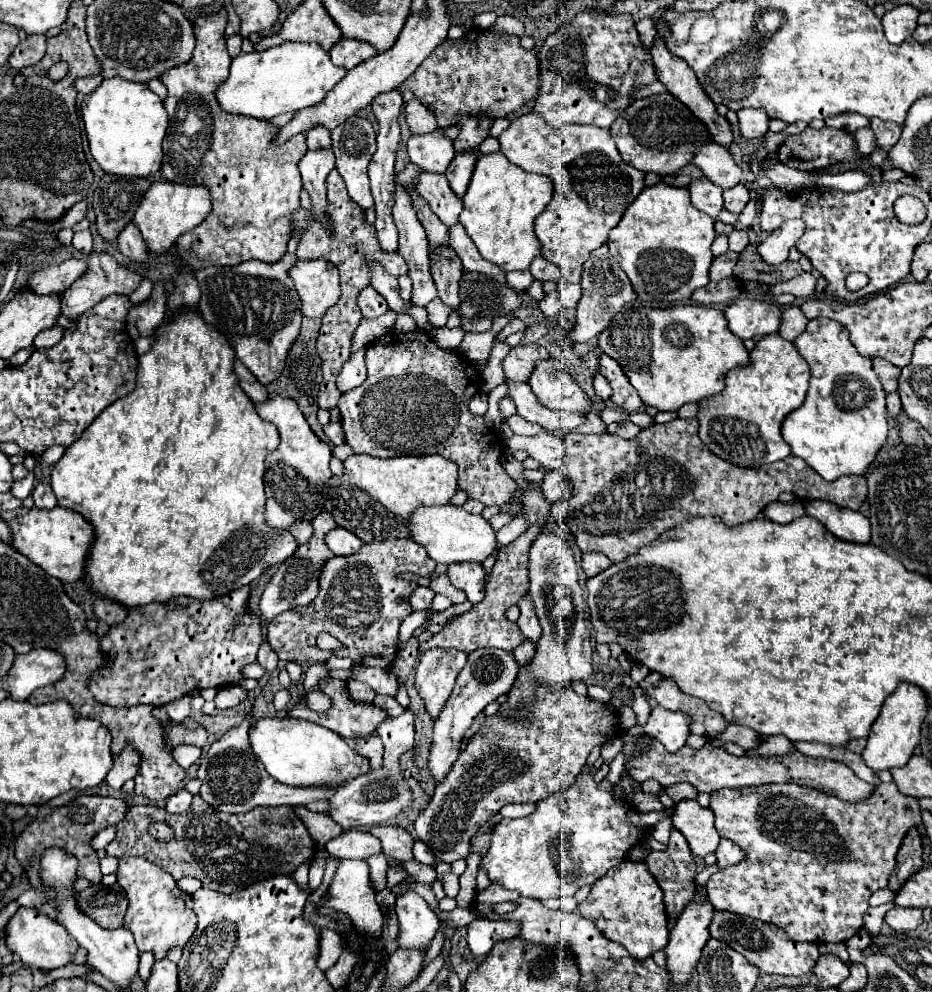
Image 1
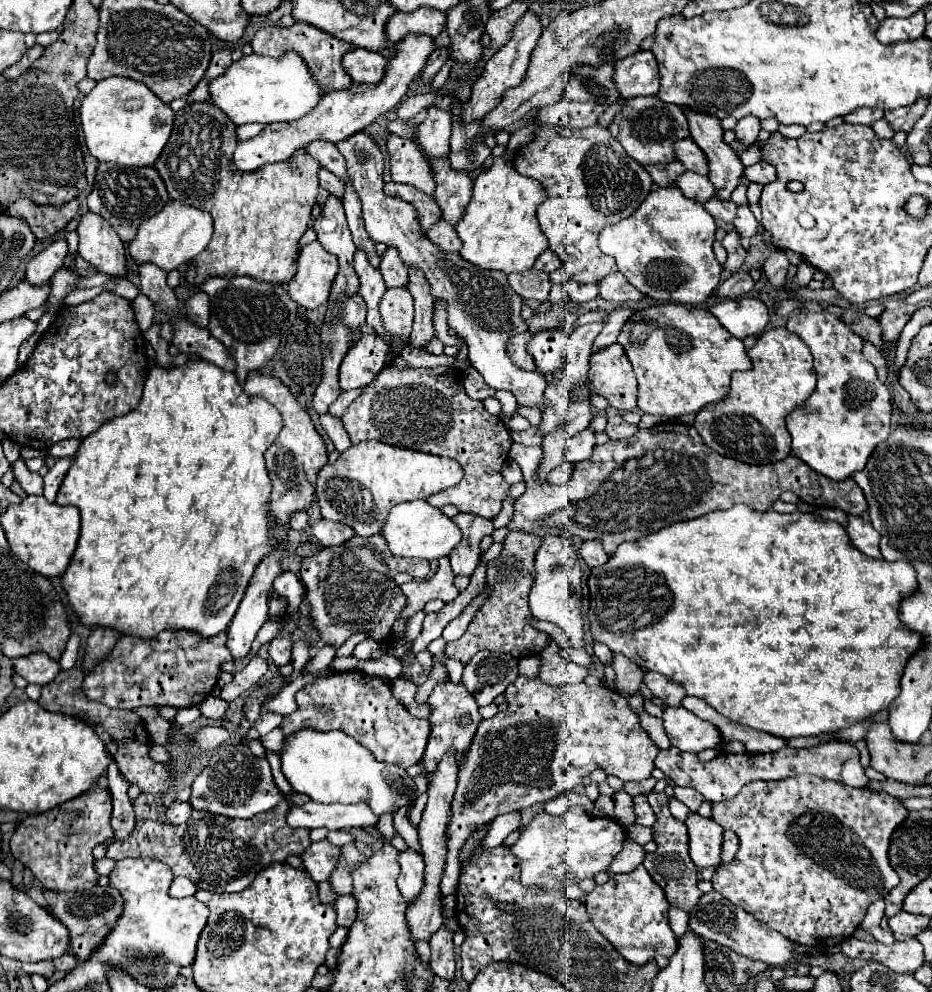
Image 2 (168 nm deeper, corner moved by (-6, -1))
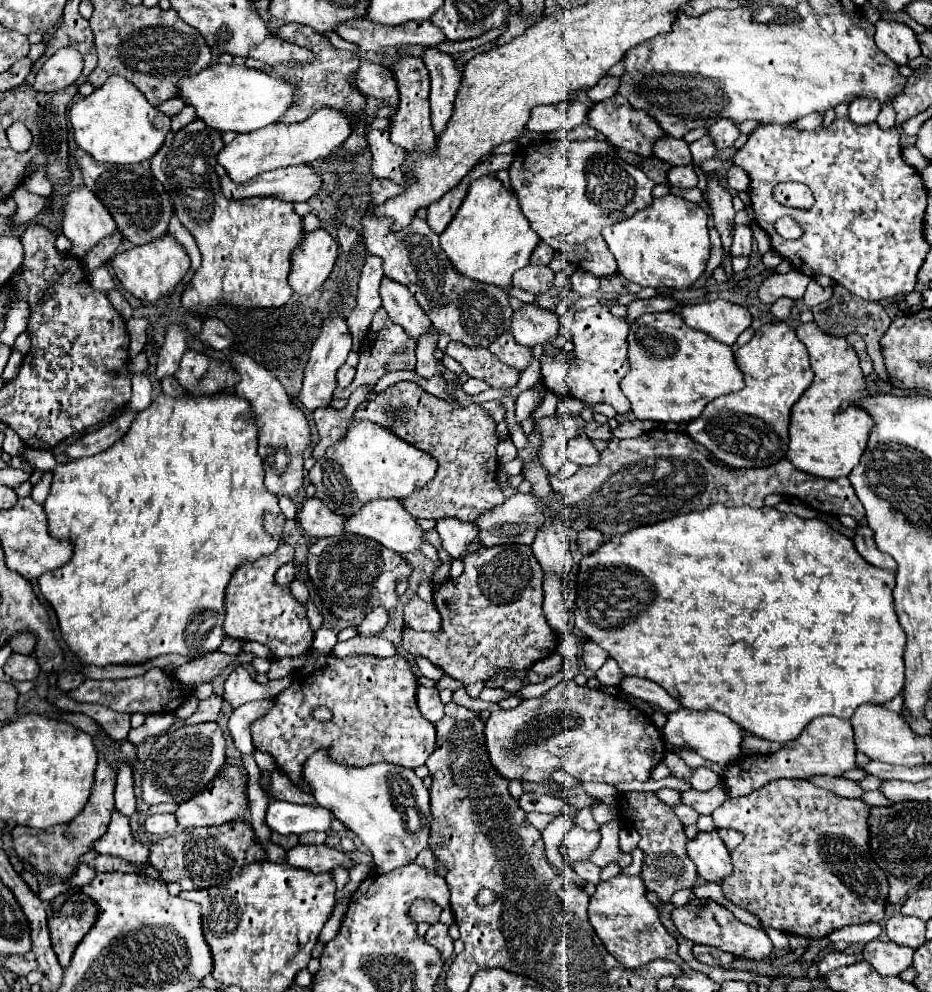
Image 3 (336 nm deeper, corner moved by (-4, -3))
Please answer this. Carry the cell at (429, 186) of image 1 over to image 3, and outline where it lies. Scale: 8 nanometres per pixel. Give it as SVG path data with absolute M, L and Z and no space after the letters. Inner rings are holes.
M370 130L368 144L372 152L372 174L376 178L388 178L392 182L404 184L404 148L392 144L388 130Z

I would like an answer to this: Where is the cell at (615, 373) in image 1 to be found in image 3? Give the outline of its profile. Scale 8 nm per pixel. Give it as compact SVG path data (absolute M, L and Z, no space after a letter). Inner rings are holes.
M592 306L586 310L578 310L574 314L574 322L570 328L572 334L572 356L568 358L562 350L558 356L544 352L542 356L542 382L544 386L558 396L572 396L588 406L592 404L608 404L614 406L618 414L630 412L630 402L620 390L620 380L630 370L628 364L628 322L626 318L618 318L610 312L608 306Z

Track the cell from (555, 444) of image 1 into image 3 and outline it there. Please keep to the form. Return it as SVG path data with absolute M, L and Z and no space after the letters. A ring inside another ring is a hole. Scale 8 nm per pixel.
M578 436L568 442L568 458L580 466L592 466L600 462L600 452L594 448L592 440Z

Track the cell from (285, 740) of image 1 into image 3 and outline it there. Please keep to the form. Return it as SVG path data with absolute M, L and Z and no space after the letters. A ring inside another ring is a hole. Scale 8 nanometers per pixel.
M318 750L304 764L304 778L312 786L312 796L316 802L328 810L334 810L336 820L354 832L372 852L378 868L406 866L428 846L432 822L430 792L414 770L394 764L352 768L332 762L326 750Z

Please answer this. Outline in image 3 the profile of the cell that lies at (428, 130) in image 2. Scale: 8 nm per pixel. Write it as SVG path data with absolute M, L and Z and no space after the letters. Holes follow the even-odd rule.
M424 48L422 60L424 60L424 64L430 72L430 80L432 80L432 90L430 90L432 126L434 126L434 132L440 134L440 132L444 132L444 128L452 116L454 98L456 98L456 90L460 86L462 72L458 70L452 54L440 52L438 48Z

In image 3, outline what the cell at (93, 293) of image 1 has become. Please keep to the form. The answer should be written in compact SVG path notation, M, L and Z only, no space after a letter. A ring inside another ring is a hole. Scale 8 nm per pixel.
M86 186L72 190L64 198L62 232L72 240L72 254L86 256L86 252L102 238L116 230L116 222L100 198Z

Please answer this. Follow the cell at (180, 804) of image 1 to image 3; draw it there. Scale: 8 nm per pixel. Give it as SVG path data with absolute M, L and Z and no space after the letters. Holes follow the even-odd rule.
M156 814L156 816L146 818L146 822L144 822L144 830L148 834L156 834L156 836L168 836L176 828L178 828L178 824L176 824L174 814Z

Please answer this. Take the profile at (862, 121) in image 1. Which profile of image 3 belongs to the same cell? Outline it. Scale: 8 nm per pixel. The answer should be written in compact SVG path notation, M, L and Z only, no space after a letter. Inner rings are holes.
M856 98L856 102L850 102L848 114L856 124L874 122L880 114L880 102L872 102L872 98Z

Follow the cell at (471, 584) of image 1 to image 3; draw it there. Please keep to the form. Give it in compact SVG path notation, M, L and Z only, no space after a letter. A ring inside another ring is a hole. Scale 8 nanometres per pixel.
M458 518L436 520L436 532L440 534L444 550L452 558L462 558L466 554L466 546L476 540L476 530L476 524Z

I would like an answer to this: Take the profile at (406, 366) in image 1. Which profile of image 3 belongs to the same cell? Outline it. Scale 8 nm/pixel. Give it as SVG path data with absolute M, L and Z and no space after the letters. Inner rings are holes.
M398 382L388 386L382 394L362 402L354 412L354 418L364 418L390 428L396 436L428 452L440 464L440 484L422 486L416 494L410 494L410 498L400 500L414 518L436 520L442 516L456 516L474 522L482 512L506 500L496 484L496 424L480 404L454 410L448 402L424 392L416 382Z

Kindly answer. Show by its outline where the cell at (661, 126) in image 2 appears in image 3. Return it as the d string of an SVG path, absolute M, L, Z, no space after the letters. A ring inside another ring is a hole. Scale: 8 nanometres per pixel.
M620 94L612 96L612 98L606 98L602 102L596 102L592 106L592 112L588 112L588 124L602 132L606 136L606 140L610 144L614 144L616 148L622 148L622 150L630 150L638 156L652 156L652 146L656 142L656 138L664 136L664 132L660 130L660 126L656 124L654 118L650 118L648 114L642 114L640 110L634 110L628 100L624 100Z

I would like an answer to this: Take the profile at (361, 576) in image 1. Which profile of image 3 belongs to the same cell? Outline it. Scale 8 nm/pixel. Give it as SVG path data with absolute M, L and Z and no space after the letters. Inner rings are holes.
M342 534L330 538L318 538L308 550L308 574L318 588L320 598L340 620L354 624L354 618L364 618L374 606L384 606L386 610L396 608L396 582L408 580L412 566L396 552L372 542L370 538L360 538L356 534Z

